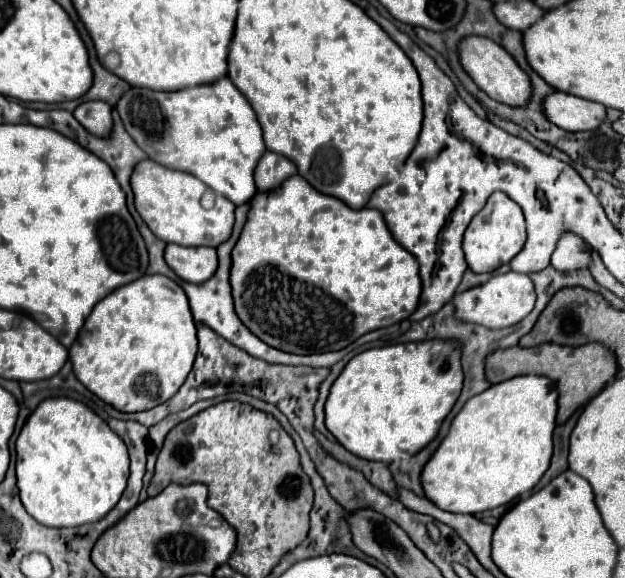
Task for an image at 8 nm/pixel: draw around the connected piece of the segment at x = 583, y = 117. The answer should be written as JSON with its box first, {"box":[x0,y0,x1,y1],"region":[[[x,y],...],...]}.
{"box":[544,93,606,131],"region":[[[552,93],[544,101],[548,119],[566,131],[594,131],[606,121],[606,107],[568,93]]]}

